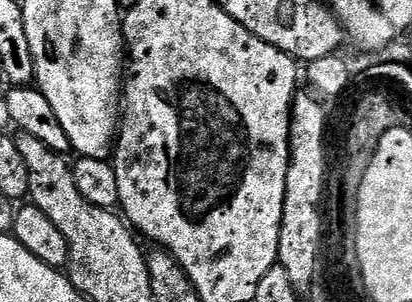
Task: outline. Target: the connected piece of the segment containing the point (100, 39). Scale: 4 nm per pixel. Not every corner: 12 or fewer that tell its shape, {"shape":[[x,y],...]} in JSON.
{"shape":[[120,27],[65,36],[33,59],[36,87],[78,157],[119,127]]}

